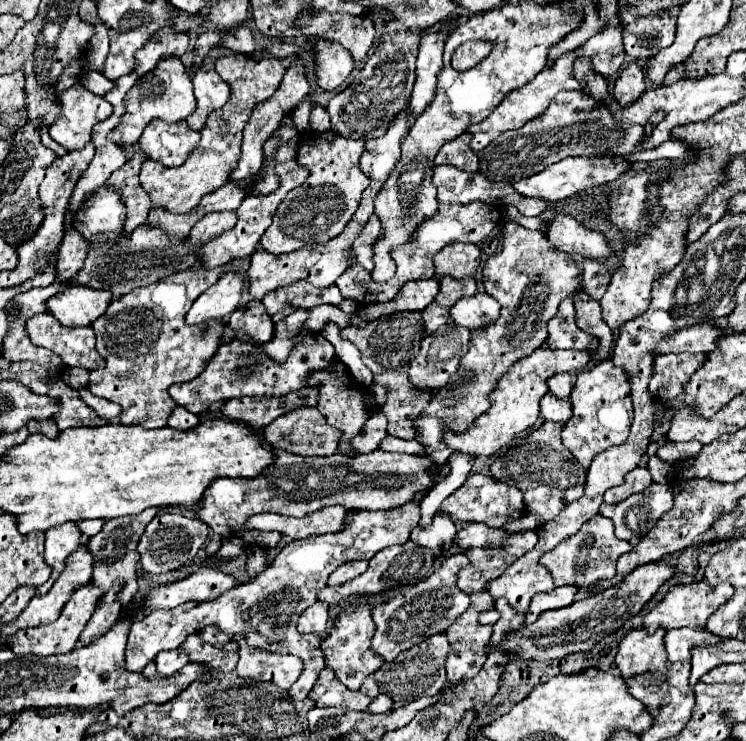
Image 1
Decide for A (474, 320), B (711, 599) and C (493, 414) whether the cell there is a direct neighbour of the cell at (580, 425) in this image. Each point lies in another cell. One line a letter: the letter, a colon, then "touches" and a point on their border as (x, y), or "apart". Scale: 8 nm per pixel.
A: apart
B: apart
C: touches (583, 368)

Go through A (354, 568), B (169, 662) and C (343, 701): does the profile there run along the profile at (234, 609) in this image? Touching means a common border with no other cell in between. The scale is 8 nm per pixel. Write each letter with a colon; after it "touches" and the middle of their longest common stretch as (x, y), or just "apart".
A: touches (343, 564)
B: touches (165, 650)
C: touches (315, 681)

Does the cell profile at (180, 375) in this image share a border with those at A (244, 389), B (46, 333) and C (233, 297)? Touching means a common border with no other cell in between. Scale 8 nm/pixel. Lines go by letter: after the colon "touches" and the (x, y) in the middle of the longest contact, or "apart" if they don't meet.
A: touches (190, 379)
B: touches (97, 351)
C: touches (197, 298)

